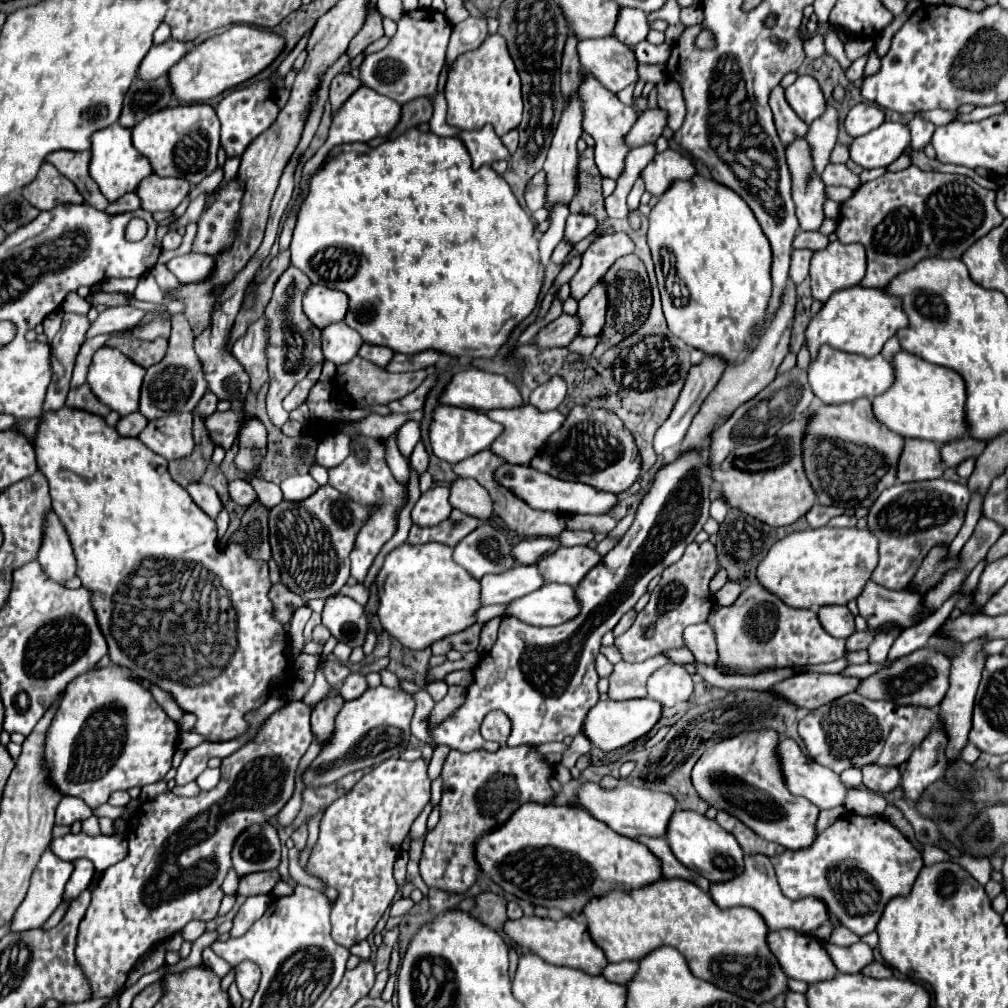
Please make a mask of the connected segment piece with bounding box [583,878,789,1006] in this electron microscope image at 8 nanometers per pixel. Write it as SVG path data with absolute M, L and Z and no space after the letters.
M661 878L641 890L633 892L611 892L607 896L591 900L583 914L587 918L587 928L597 946L605 950L605 956L609 962L623 962L623 960L643 960L647 952L657 950L659 946L673 946L677 948L687 964L691 964L691 972L715 984L717 988L723 988L727 992L733 992L745 1000L753 1000L755 1004L773 1002L777 996L787 992L789 978L781 970L781 964L777 964L773 952L769 952L767 946L767 934L769 928L765 928L765 920L757 916L751 908L729 908L721 910L717 904L713 904L713 898L703 892L697 884L681 878Z

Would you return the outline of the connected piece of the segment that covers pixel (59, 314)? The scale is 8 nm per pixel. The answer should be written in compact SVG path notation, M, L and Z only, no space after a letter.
M61 309L52 312L43 321L44 334L48 338L48 342L51 343L57 332L61 328L63 320L63 311Z

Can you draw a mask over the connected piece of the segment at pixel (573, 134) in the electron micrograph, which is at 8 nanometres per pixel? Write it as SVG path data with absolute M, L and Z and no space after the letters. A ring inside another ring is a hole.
M577 94L571 96L569 104L565 106L563 110L563 116L561 116L561 122L555 130L555 136L553 136L553 142L549 146L549 152L547 152L547 160L545 160L545 174L547 174L547 204L545 204L545 210L551 214L553 208L557 204L569 204L577 192L577 160L579 160L579 154L577 154L577 140L581 138L581 102L577 100Z

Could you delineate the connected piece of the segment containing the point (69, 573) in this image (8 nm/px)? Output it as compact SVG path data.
M51 512L45 522L45 538L39 550L39 564L43 572L57 584L65 586L67 580L75 578L75 556L67 538L67 532L61 528L59 518Z

